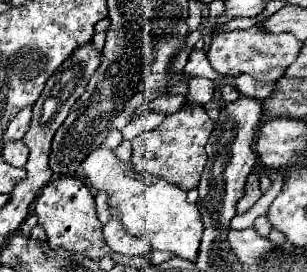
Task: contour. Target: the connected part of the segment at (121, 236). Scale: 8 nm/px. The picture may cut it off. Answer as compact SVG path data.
M112 210L112 220L104 226L104 238L106 244L118 252L118 254L126 254L126 256L144 256L150 250L150 244L142 238L134 238L128 236L118 220L118 216Z

